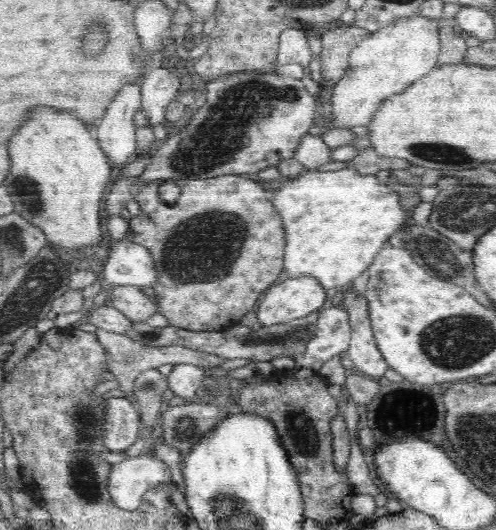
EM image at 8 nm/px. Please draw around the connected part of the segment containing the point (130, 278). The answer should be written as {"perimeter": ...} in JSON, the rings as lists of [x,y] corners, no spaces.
{"perimeter":[[[127,235],[126,238],[122,238],[122,240],[118,243],[114,241],[113,244],[115,245],[111,246],[110,241],[110,246],[108,246],[108,248],[111,248],[111,250],[108,252],[108,260],[106,260],[103,274],[101,276],[101,278],[104,280],[105,285],[108,285],[110,287],[116,285],[132,285],[138,288],[152,288],[152,286],[156,286],[156,282],[158,282],[158,271],[154,269],[154,259],[152,259],[152,255],[147,248],[144,248],[139,244],[134,244],[129,239],[129,235]]]}

